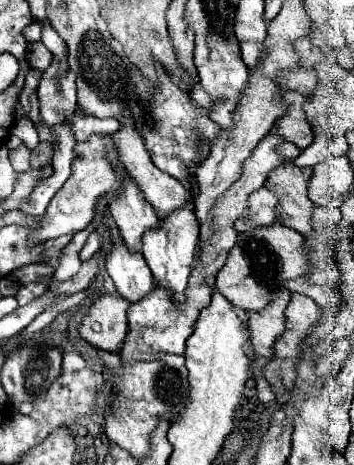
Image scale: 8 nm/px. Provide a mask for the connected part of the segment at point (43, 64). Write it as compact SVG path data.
M41 41L29 43L29 53L27 55L29 55L31 67L35 67L39 71L45 71L49 67L49 63L51 63L51 53L49 53L49 49Z

